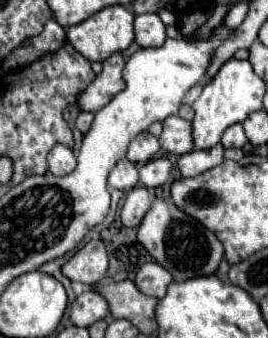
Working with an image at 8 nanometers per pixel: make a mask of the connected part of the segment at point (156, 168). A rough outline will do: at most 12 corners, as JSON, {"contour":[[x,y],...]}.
{"contour":[[168,157],[140,165],[140,183],[156,189],[170,179]]}

